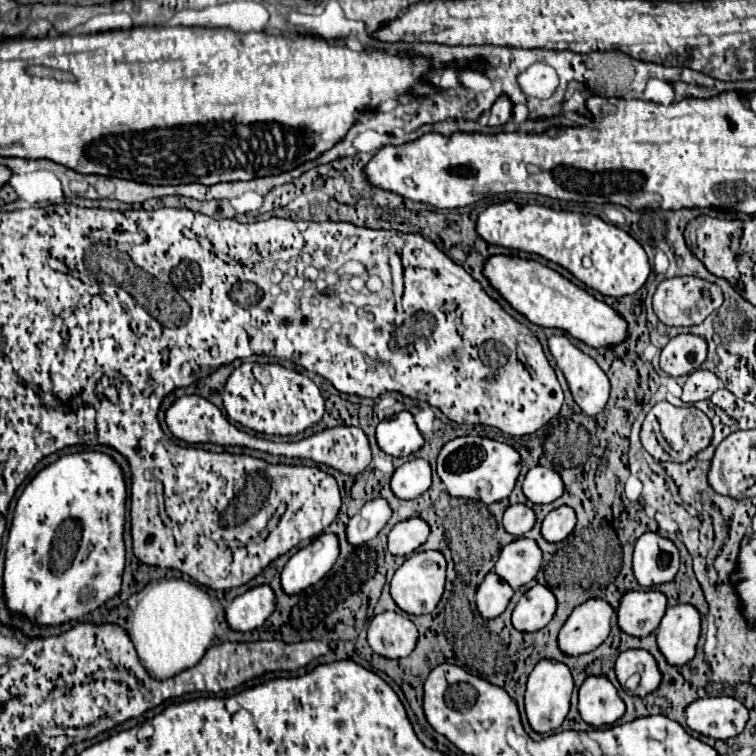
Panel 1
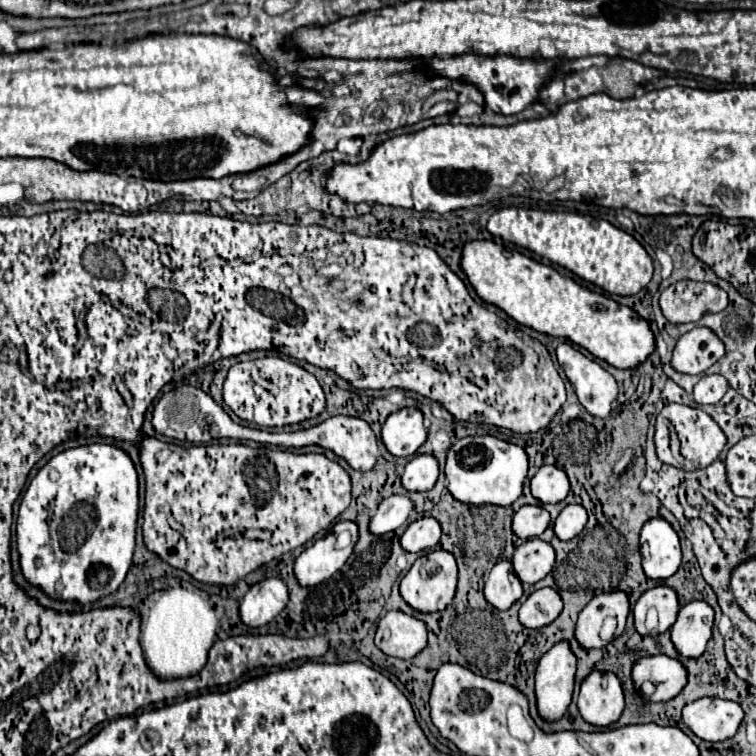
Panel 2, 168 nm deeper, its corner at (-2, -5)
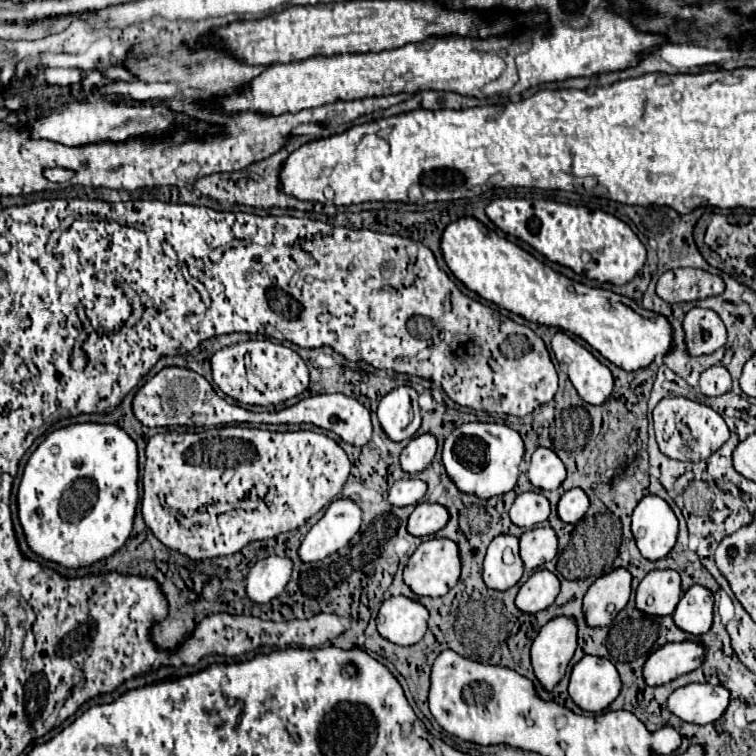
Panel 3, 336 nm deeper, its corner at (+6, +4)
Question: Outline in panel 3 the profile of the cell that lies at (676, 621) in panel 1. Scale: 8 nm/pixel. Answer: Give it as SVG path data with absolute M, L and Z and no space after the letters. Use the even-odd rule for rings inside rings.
M693 585L677 603L673 621L689 635L705 635L713 623L713 593L701 585Z

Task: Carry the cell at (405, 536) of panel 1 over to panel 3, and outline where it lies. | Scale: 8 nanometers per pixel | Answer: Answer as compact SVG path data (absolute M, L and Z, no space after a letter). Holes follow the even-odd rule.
M419 503L409 515L407 531L415 537L429 537L449 521L449 513L439 503Z

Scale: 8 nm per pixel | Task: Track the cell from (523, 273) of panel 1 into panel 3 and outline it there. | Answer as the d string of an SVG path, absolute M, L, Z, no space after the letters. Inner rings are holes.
M473 217L449 223L443 231L441 249L451 273L479 297L493 301L527 321L575 333L607 361L625 371L643 369L655 359L655 353L665 355L671 349L671 325L663 315L647 311L613 291L567 279L519 245L489 231Z

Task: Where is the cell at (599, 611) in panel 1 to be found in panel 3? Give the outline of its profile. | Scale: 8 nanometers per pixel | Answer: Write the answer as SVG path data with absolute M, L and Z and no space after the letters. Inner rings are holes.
M615 569L603 577L599 577L591 587L589 591L585 593L583 597L583 613L585 613L585 621L589 627L607 627L611 625L611 615L607 613L607 605L615 605L617 611L621 611L627 601L629 601L629 595L631 595L631 573L627 569Z

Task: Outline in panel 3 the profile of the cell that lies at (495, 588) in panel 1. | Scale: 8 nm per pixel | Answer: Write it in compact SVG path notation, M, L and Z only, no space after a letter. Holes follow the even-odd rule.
M499 535L491 541L483 561L483 581L489 589L507 591L521 579L523 563L517 553L517 541L513 535Z

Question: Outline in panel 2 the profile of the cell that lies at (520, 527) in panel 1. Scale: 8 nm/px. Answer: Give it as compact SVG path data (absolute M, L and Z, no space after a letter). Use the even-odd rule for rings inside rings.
M521 506L513 516L513 532L523 538L537 538L549 526L551 516L543 506Z

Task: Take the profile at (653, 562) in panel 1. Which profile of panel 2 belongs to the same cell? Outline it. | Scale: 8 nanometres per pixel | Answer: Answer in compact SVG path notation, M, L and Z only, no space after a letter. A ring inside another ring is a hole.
M657 516L645 522L641 530L641 558L643 570L653 580L673 576L681 564L679 536L673 526Z

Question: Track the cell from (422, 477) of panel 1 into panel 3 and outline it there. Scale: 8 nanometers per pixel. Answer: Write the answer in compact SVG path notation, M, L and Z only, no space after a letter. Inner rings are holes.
M433 435L413 437L401 453L401 469L413 475L425 471L431 465L435 451L437 451L437 439Z

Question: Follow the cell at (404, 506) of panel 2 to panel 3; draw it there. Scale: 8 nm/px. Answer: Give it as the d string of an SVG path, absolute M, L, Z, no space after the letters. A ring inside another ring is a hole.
M401 479L397 481L387 495L387 501L395 507L407 507L419 503L419 499L425 495L427 485L421 479Z

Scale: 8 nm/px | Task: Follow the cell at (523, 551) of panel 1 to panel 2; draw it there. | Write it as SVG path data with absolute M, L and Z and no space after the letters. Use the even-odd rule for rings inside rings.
M533 538L521 544L513 554L515 574L525 584L543 580L555 566L555 550L549 542Z

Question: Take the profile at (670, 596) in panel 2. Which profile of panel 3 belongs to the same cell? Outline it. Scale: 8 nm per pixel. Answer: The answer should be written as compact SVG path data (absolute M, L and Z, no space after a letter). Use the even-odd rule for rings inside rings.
M651 571L643 577L635 593L635 605L645 615L671 615L681 597L681 579L677 571Z

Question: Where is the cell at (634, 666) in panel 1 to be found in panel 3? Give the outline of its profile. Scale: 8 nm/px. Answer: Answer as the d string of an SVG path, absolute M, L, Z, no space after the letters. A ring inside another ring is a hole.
M693 641L665 643L653 651L643 665L643 679L649 687L671 683L673 679L695 671L703 661L705 649Z

